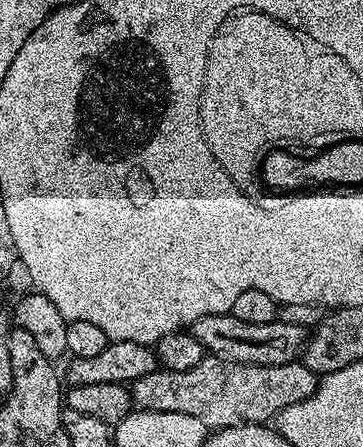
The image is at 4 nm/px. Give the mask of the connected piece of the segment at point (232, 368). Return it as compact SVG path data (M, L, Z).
M204 356L201 363L197 363L197 367L189 367L189 371L169 371L162 367L156 367L149 375L141 375L141 379L130 382L132 402L140 410L149 413L180 413L181 415L193 415L193 419L201 419L201 423L207 425L208 430L228 429L231 425L262 425L270 422L272 419L278 418L279 413L285 407L293 407L293 403L301 403L305 399L309 399L309 395L313 395L313 391L318 387L320 378L313 372L309 371L309 367L303 365L302 360L290 361L284 365L246 365L245 363L233 363L226 361L220 357Z

